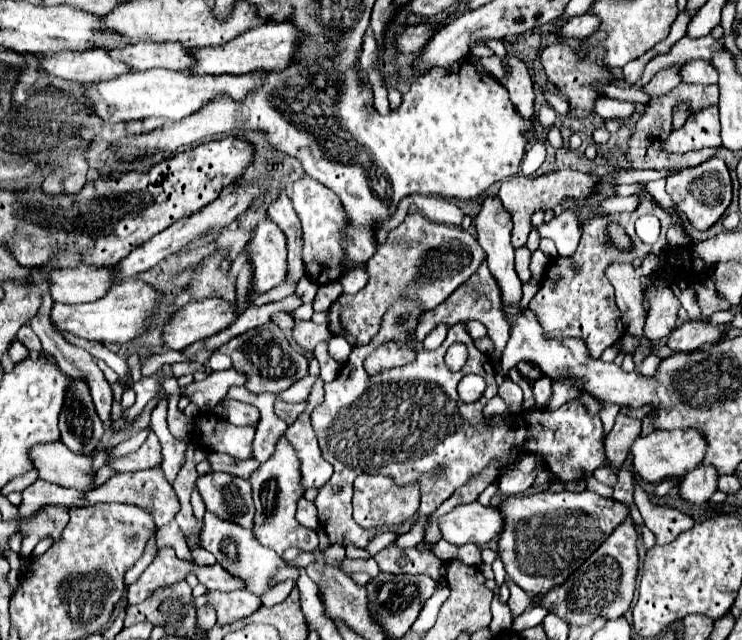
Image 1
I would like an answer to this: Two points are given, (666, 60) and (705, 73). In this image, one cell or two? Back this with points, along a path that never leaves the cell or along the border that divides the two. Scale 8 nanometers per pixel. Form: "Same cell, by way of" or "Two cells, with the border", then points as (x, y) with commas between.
Two cells, with the border (683, 66), (687, 62), (690, 62), (694, 59), (703, 59), (710, 61)

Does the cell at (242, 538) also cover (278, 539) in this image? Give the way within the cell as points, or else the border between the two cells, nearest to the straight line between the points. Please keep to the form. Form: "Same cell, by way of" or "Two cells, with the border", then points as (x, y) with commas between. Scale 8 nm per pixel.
Two cells, with the border (252, 529), (254, 537), (263, 546), (266, 546), (267, 548), (274, 550), (274, 553), (277, 553), (281, 557)

